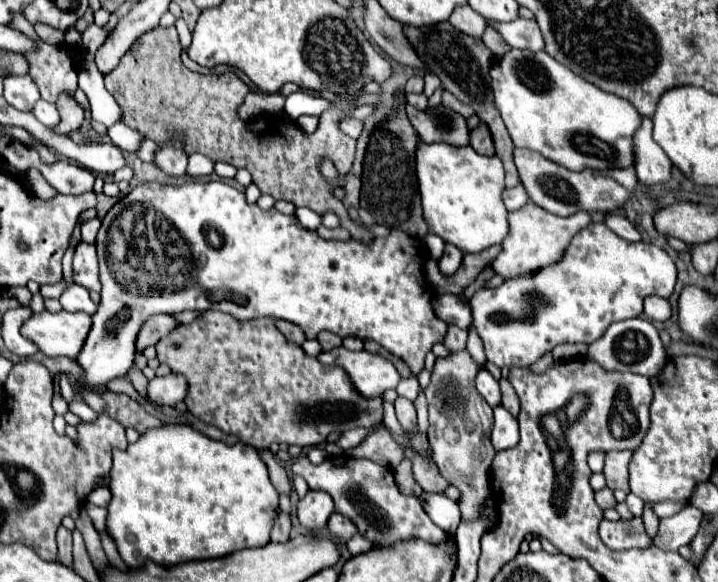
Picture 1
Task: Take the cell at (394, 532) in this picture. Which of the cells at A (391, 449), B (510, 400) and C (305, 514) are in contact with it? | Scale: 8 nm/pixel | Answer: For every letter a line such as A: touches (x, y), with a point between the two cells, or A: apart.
A: touches (370, 460)
B: apart
C: touches (328, 494)

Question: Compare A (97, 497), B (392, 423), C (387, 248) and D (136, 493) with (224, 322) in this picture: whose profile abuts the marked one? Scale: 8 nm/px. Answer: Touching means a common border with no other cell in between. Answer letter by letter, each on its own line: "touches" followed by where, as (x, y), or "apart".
A: apart
B: touches (382, 411)
C: touches (235, 317)
D: touches (248, 444)

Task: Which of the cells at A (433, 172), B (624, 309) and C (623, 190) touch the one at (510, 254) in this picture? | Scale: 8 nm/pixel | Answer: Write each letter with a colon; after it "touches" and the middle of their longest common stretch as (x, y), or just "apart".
A: touches (508, 227)
B: touches (556, 261)
C: touches (558, 214)

